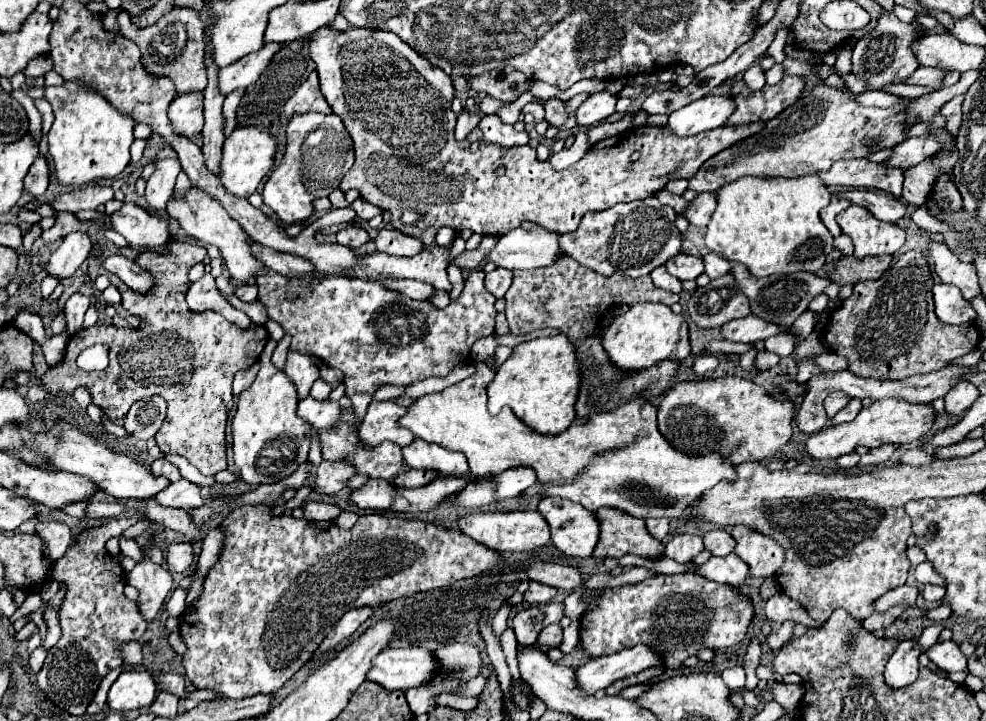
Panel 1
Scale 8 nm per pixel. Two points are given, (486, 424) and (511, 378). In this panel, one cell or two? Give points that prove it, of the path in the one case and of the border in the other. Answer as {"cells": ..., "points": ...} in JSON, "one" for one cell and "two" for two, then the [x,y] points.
{"cells":"two","points":[[498,410],[503,406],[509,407],[522,423],[533,429],[533,432],[549,436],[564,433],[575,420]]}

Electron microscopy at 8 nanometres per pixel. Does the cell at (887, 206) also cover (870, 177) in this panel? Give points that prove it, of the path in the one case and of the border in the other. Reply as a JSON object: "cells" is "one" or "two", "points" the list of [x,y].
{"cells":"two","points":[[838,189],[869,189],[879,192],[886,192],[887,194],[896,197],[896,199],[902,199]]}

